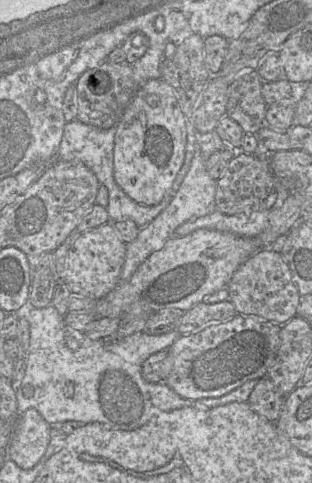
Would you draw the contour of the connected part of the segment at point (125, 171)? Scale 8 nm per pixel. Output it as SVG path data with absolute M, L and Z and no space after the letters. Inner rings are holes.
M161 78L148 80L137 90L116 125L113 149L113 175L116 183L139 204L153 206L161 203L183 166L186 142L186 119L173 88Z

